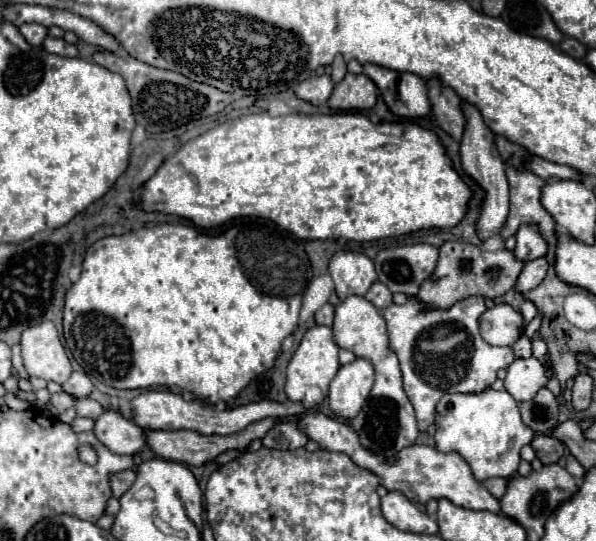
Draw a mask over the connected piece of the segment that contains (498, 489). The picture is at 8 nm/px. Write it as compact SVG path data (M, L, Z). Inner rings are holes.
M489 479L489 481L483 481L483 485L489 489L489 493L495 499L501 499L505 495L505 489L507 489L507 481L505 479Z

